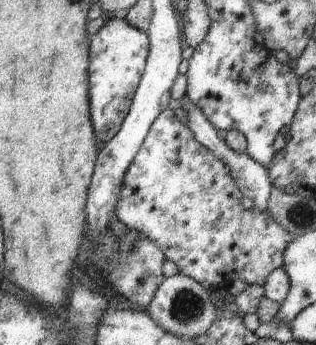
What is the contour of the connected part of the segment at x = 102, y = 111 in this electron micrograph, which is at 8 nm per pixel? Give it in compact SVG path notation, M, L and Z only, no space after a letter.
M110 18L91 37L90 100L91 119L98 139L109 141L122 125L134 93L138 89L149 55L150 41L147 35L123 18Z

